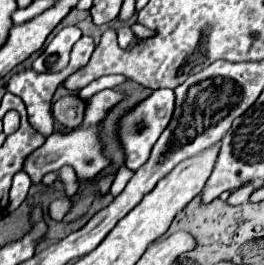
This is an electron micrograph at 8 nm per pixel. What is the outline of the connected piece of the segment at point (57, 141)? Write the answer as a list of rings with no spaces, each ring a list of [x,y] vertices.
[[[103,90],[103,92],[95,94],[90,99],[90,102],[87,103],[81,126],[77,126],[71,134],[53,132],[53,134],[47,138],[47,142],[45,142],[41,148],[37,148],[37,150],[27,158],[27,162],[25,162],[25,172],[31,176],[31,182],[33,182],[33,184],[39,184],[41,178],[43,178],[47,172],[59,170],[61,166],[69,164],[69,166],[75,168],[77,178],[81,183],[78,190],[79,192],[87,186],[87,182],[93,180],[103,168],[111,166],[111,158],[103,156],[103,146],[101,146],[101,138],[99,138],[99,124],[101,124],[101,120],[107,116],[107,112],[109,112],[115,104],[119,104],[123,98],[125,98],[125,94],[121,94],[121,92]]]

